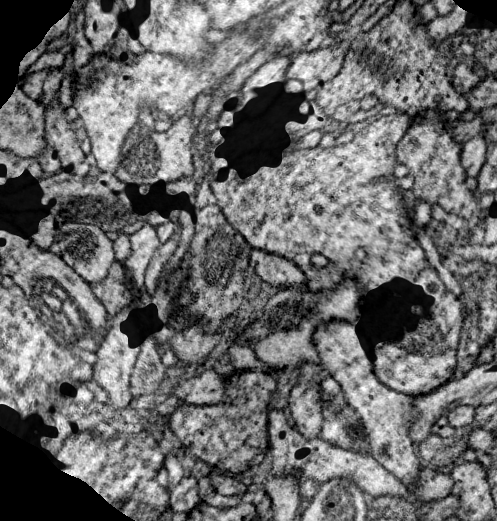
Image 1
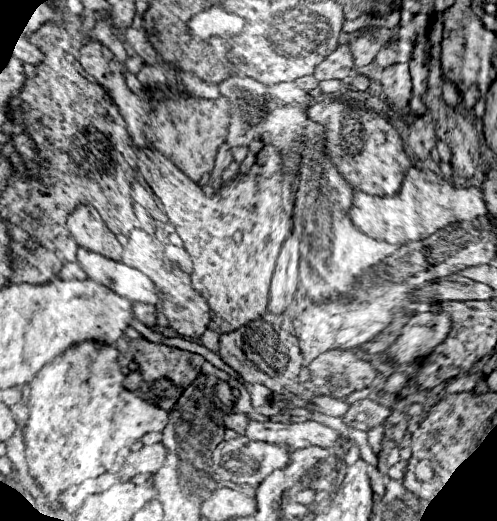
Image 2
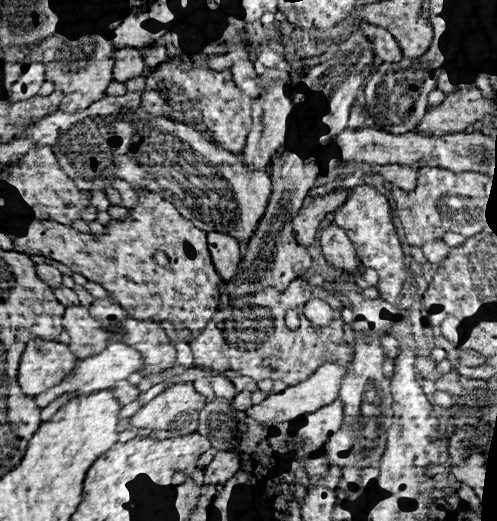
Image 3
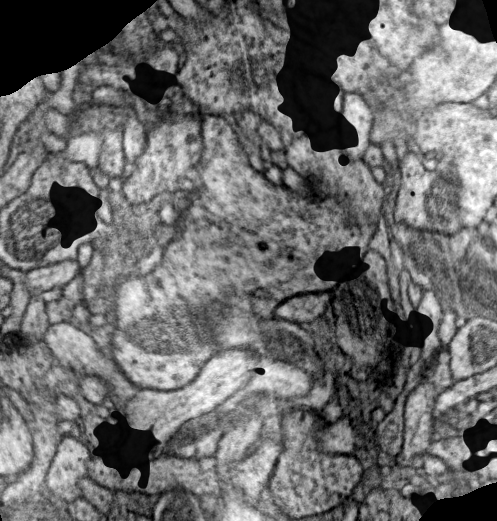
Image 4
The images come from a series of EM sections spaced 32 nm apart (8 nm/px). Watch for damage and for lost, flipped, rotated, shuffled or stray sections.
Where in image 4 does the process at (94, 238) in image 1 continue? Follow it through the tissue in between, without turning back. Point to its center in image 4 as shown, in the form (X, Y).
(476, 348)

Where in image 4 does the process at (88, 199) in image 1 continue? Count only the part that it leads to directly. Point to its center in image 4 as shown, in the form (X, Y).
(470, 276)

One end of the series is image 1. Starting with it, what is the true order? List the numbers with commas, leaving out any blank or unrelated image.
1, 4, 2, 3

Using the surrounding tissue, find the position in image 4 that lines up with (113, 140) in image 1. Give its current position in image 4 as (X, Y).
(473, 186)

